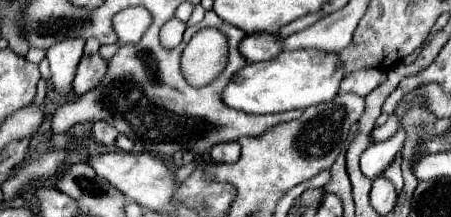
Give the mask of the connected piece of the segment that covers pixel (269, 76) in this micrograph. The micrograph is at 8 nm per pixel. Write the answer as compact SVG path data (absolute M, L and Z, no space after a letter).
M305 49L305 51L281 51L271 61L249 63L225 87L221 99L227 107L245 113L281 113L289 109L307 109L331 101L337 95L339 83L345 77L343 65L333 53Z

